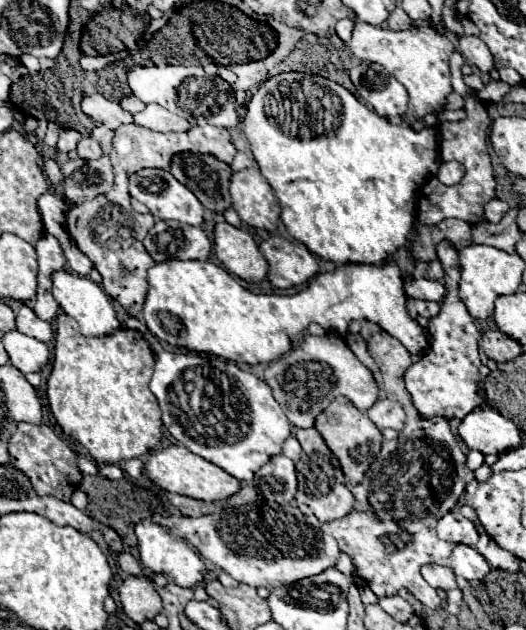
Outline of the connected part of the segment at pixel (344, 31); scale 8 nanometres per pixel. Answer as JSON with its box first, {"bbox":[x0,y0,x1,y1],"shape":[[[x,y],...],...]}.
{"bbox":[336,18,354,42],"shape":[[[344,18],[344,20],[340,20],[340,22],[336,24],[336,34],[340,36],[340,40],[348,42],[348,40],[350,40],[350,34],[352,34],[352,28],[354,28],[354,22],[348,20],[348,18]]]}

